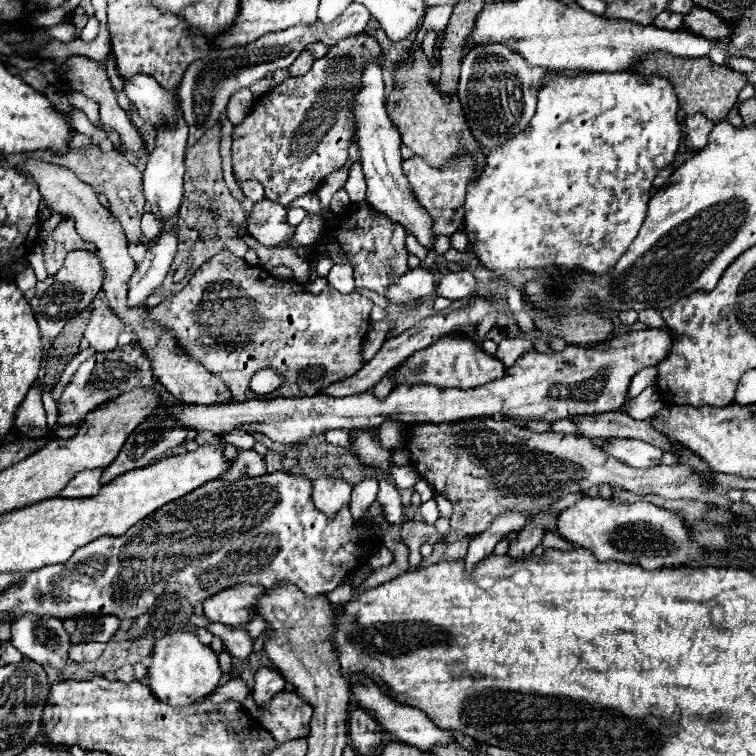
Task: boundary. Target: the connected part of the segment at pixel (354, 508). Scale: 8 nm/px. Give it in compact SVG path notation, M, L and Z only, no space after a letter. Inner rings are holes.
M365 479L353 486L349 507L355 521L361 519L376 500L377 493L378 481L376 479Z

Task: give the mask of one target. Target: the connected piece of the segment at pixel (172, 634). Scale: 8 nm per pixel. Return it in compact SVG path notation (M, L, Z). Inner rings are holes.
M167 631L161 639L153 643L151 665L147 667L147 681L157 699L169 705L191 705L209 693L213 693L219 685L221 669L217 655L205 647L195 633L189 631Z

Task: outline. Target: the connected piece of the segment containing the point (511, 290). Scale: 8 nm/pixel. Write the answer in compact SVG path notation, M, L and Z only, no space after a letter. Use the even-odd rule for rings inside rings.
M507 285L507 301L509 301L509 307L513 313L519 313L523 309L523 295L521 291L515 287L515 285Z

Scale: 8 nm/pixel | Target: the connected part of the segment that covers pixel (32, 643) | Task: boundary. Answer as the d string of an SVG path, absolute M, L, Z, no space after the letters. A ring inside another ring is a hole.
M25 613L21 617L15 617L11 621L11 643L17 651L21 651L23 657L43 665L43 667L55 667L55 669L63 669L69 661L67 661L67 651L71 647L69 635L63 629L63 623L55 617L39 617L35 613Z

